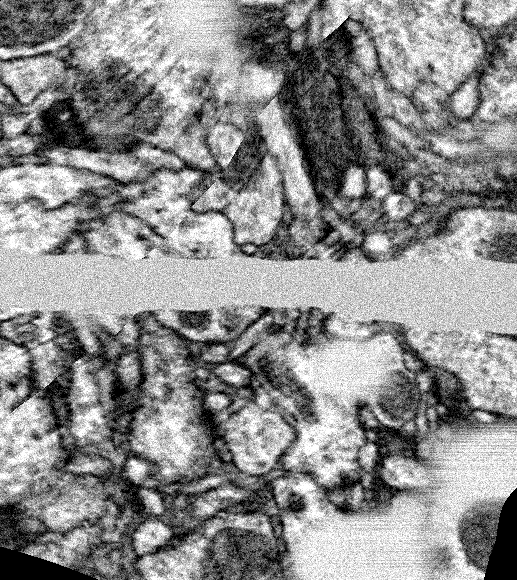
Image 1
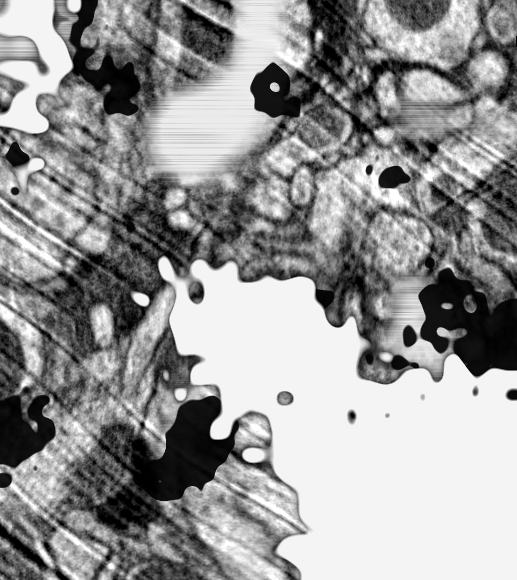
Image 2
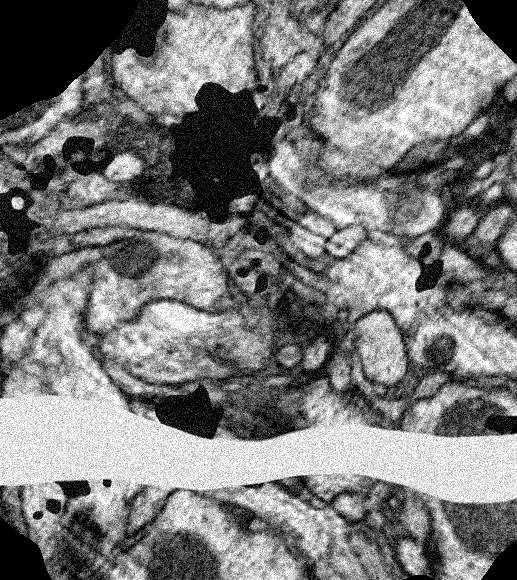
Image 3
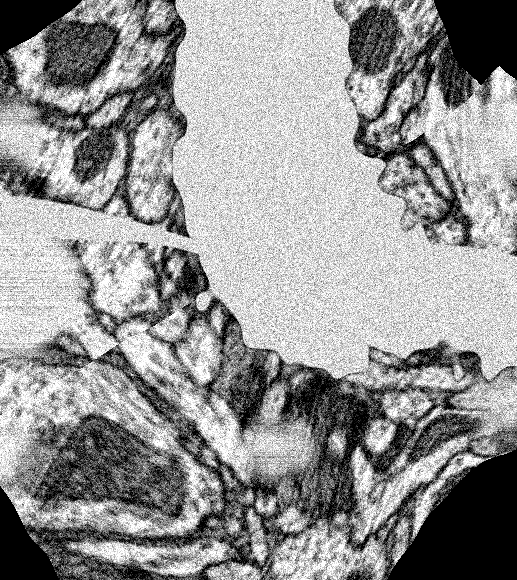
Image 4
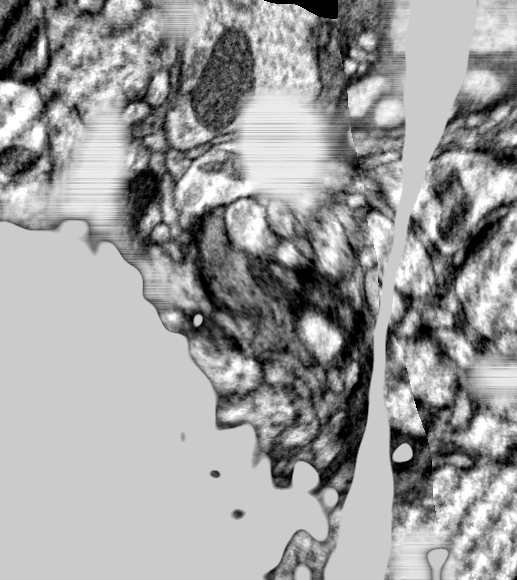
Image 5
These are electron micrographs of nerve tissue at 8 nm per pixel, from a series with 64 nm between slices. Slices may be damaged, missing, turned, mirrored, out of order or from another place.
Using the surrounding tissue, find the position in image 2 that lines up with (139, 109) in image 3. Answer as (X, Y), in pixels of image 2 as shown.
(52, 280)

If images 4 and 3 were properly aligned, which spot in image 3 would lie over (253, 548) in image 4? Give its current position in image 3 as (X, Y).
(275, 86)

